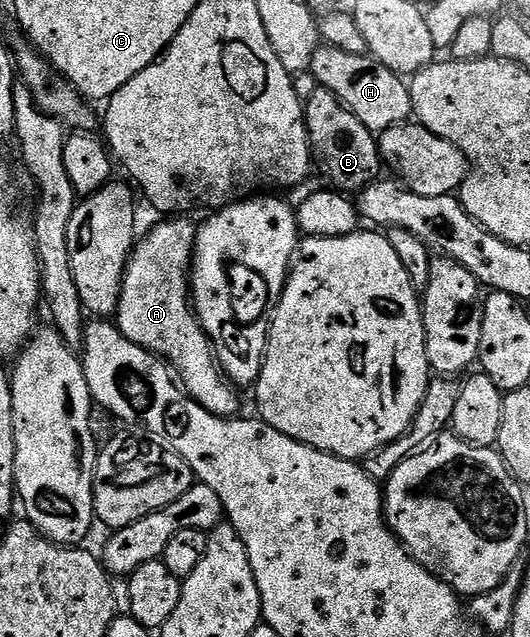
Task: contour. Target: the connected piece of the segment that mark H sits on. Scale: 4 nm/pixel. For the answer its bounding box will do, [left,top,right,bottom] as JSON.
[310,45,414,133]

